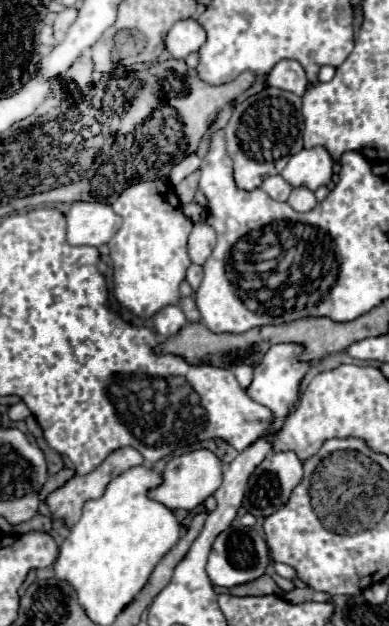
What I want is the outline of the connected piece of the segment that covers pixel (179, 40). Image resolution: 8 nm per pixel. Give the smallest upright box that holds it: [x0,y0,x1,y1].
[165,18,207,60]

